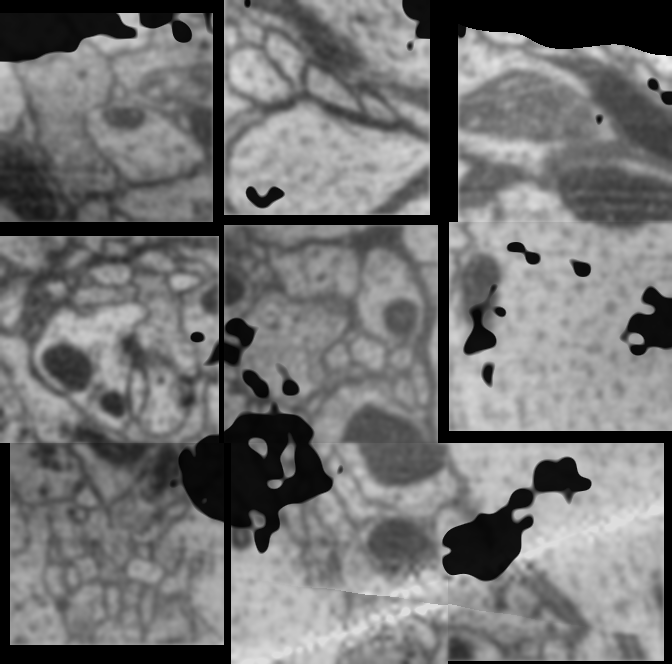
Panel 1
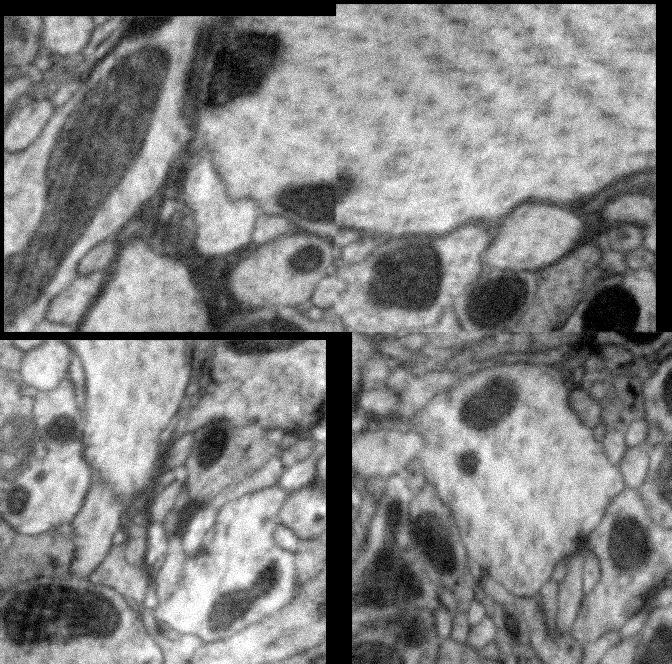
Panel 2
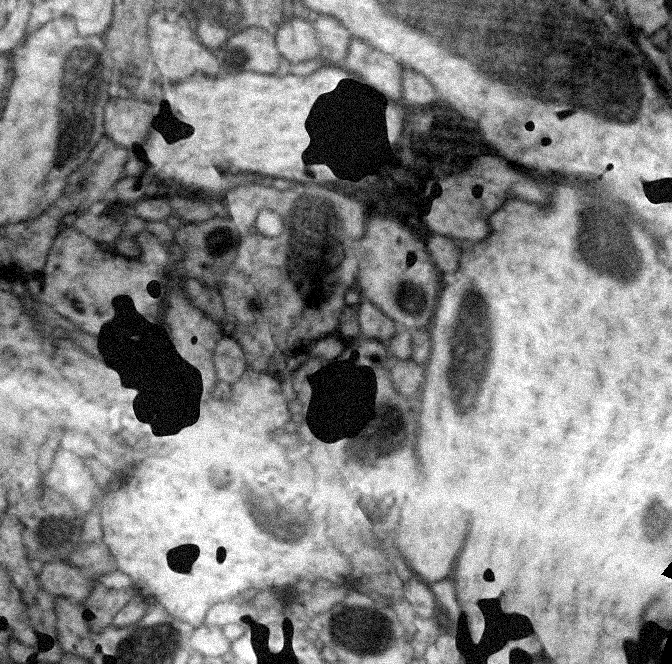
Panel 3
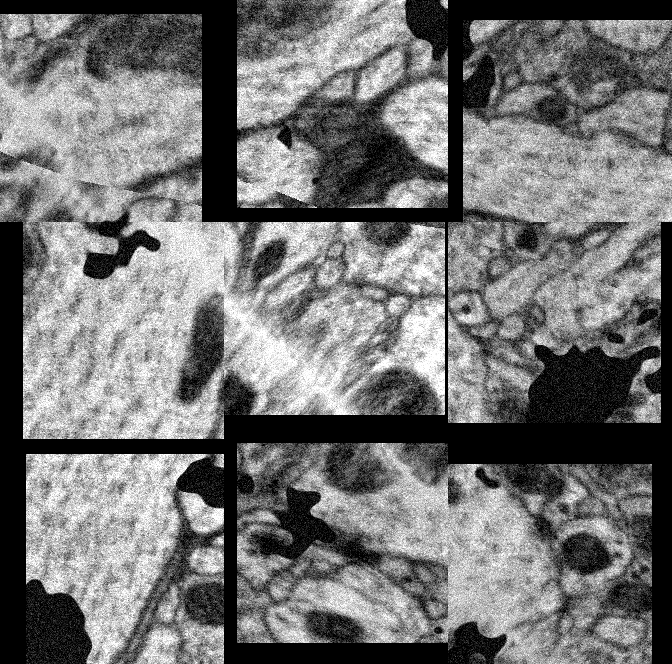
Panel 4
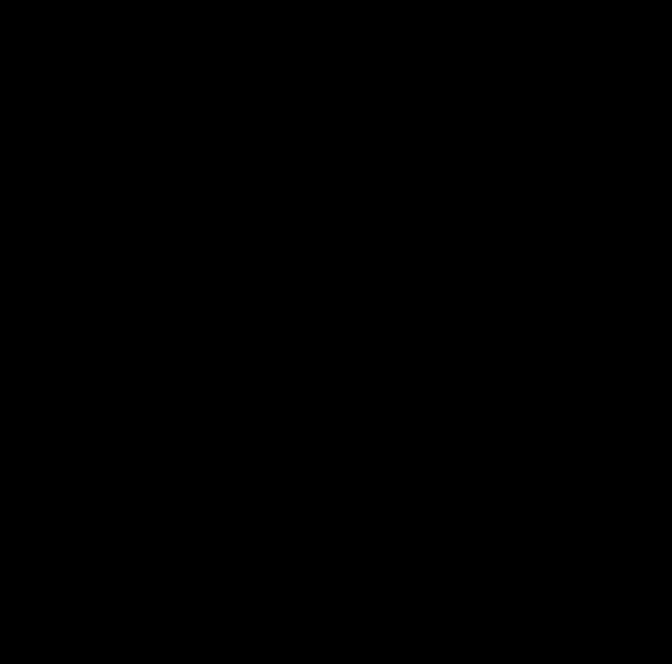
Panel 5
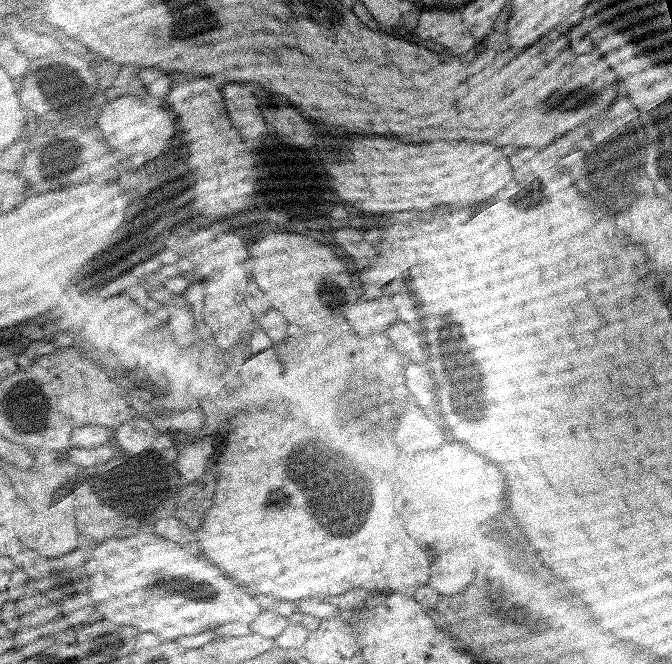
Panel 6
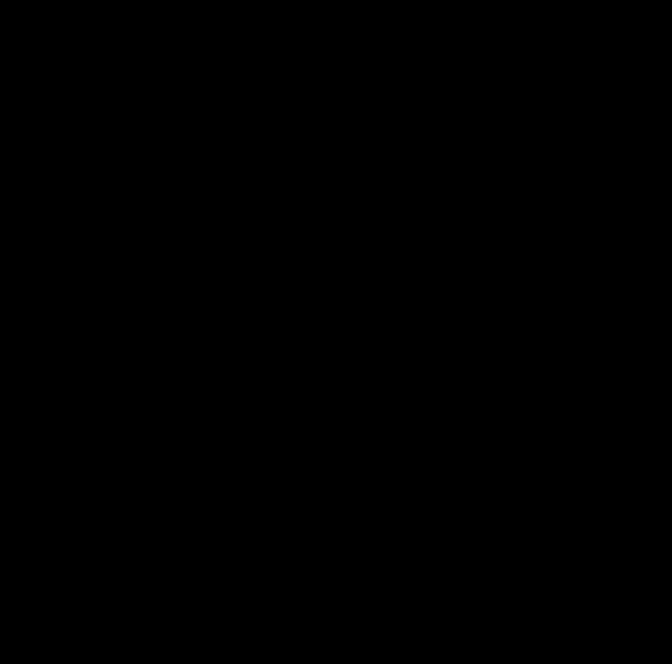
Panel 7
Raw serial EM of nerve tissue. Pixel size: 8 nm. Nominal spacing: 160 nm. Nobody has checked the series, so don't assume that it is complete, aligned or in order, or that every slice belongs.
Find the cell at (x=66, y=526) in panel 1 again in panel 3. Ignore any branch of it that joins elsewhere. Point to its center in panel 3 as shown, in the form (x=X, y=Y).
(x=9, y=450)

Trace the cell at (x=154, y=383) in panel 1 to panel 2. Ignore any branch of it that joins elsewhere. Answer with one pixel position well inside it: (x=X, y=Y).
(x=308, y=509)

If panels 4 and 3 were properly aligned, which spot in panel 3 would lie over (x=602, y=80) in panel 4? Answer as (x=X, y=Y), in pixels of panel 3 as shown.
(x=205, y=24)

